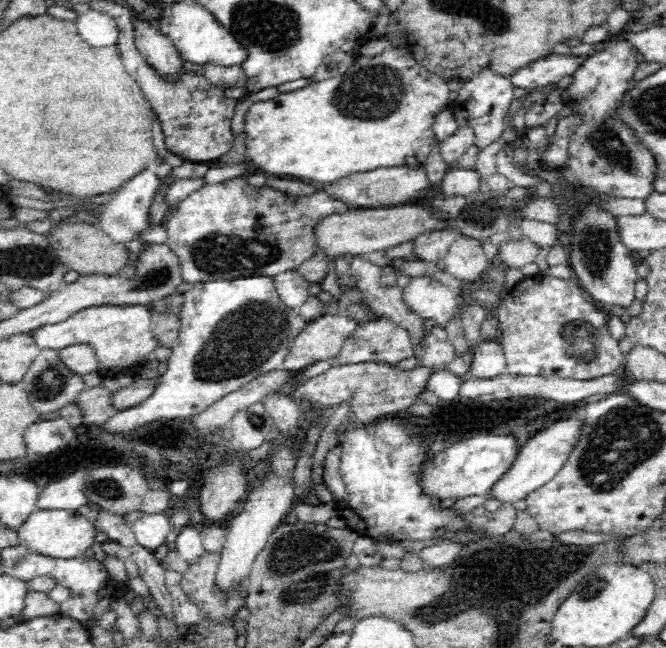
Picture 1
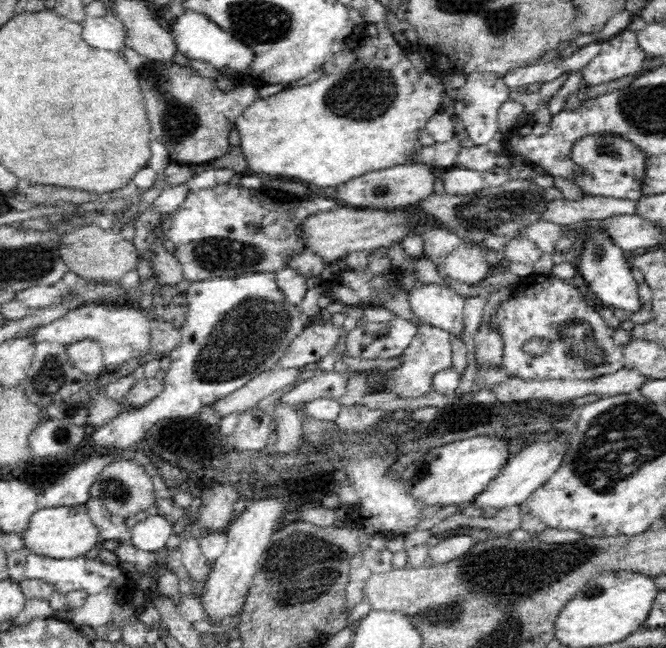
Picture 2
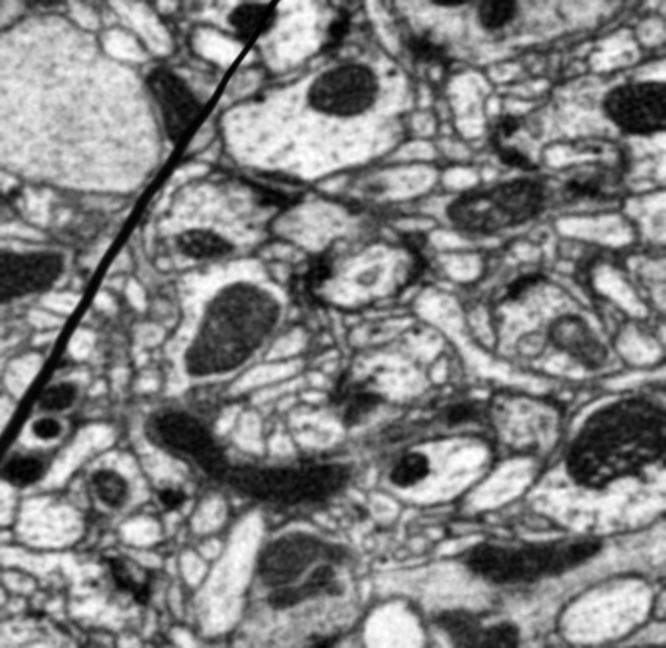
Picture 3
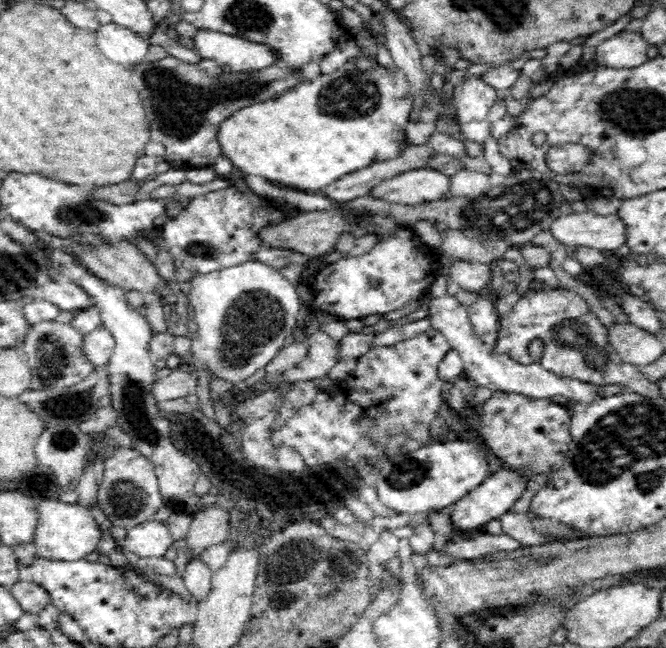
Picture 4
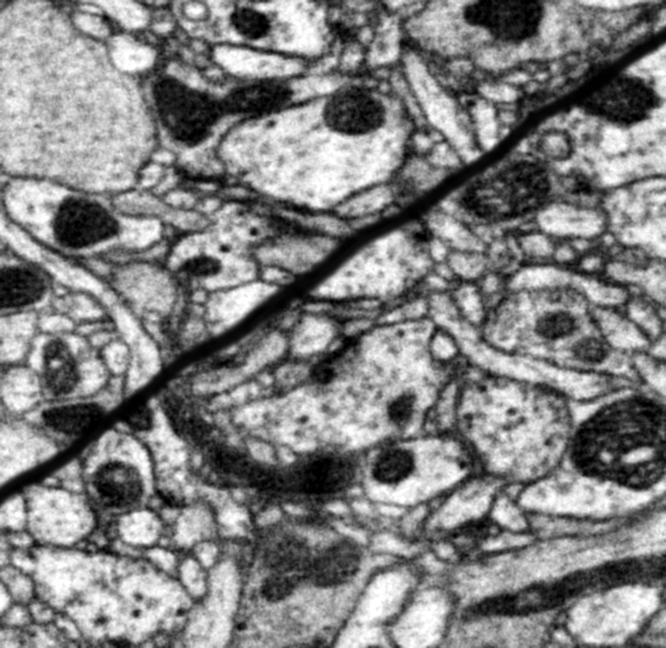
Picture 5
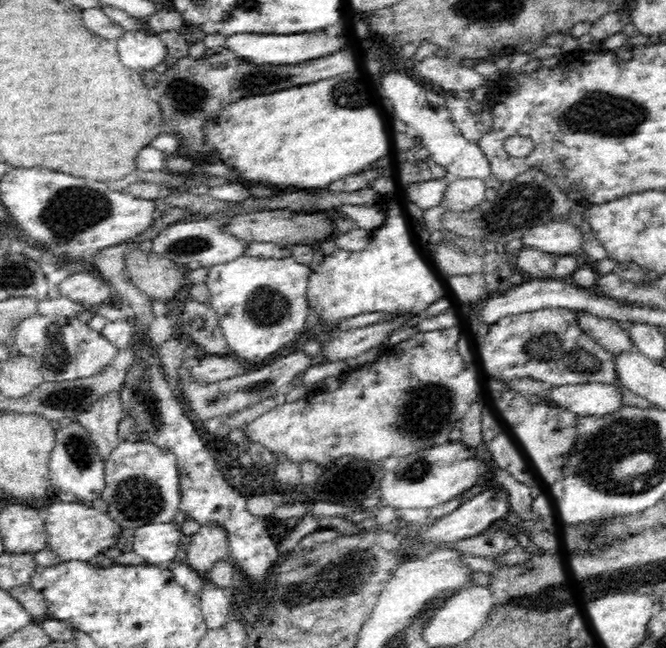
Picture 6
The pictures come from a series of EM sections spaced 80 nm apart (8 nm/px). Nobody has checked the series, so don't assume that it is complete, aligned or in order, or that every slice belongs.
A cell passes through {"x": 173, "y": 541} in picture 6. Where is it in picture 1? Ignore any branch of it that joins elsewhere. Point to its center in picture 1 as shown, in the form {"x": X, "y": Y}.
{"x": 152, "y": 530}

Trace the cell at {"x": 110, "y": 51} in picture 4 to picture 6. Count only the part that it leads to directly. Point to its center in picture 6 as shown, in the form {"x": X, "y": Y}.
{"x": 139, "y": 51}

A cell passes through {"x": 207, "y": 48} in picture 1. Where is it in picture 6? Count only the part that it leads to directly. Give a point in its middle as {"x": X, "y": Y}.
{"x": 264, "y": 50}

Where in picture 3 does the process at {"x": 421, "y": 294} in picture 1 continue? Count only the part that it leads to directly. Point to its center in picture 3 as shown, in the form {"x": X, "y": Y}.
{"x": 483, "y": 369}

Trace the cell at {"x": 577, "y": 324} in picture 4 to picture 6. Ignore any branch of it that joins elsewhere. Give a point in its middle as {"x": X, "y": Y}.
{"x": 546, "y": 344}

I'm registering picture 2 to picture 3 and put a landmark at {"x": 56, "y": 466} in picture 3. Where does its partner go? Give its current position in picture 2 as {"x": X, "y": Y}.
{"x": 72, "y": 476}

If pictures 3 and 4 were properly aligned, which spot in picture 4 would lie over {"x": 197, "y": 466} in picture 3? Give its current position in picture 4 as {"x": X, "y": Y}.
{"x": 204, "y": 470}

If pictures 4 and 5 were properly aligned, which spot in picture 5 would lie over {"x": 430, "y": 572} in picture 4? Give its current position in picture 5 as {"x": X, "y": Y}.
{"x": 426, "y": 567}

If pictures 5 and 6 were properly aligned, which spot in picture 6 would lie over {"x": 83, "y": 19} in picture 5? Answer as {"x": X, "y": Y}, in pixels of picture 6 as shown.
{"x": 85, "y": 13}

